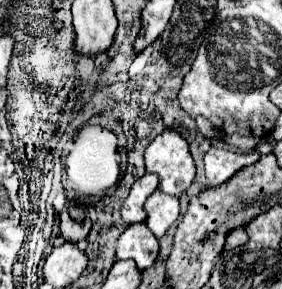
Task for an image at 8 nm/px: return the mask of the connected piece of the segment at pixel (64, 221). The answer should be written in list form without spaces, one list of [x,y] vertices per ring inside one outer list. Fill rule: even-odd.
[[[64,208],[59,213],[60,220],[60,232],[66,240],[72,240],[72,242],[80,242],[82,238],[88,236],[90,232],[90,218],[86,218],[84,222],[74,222],[68,214],[68,210]]]

